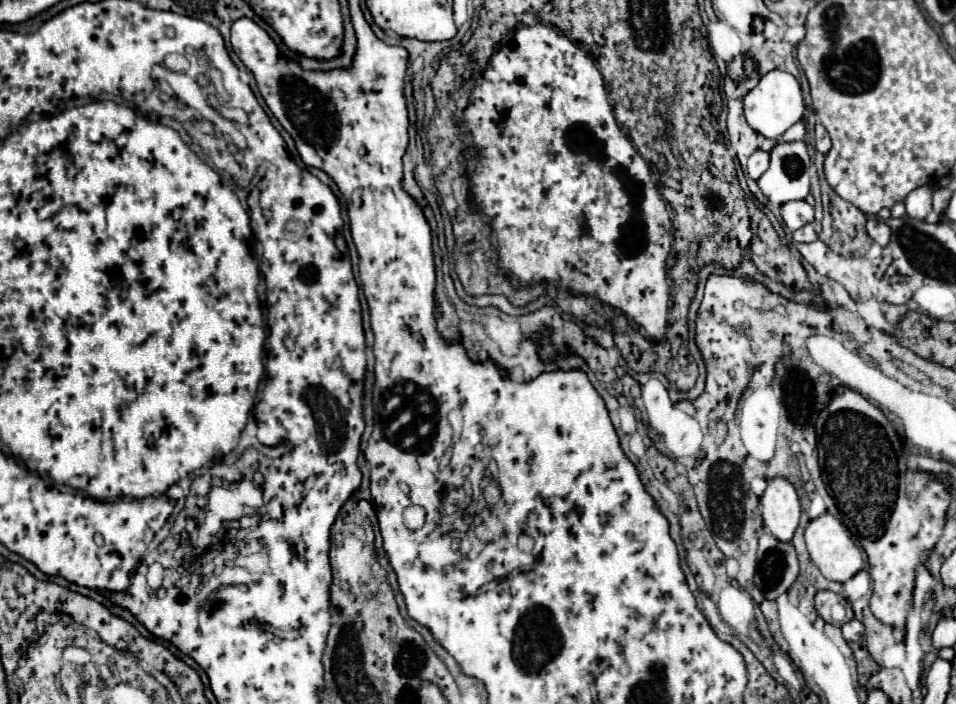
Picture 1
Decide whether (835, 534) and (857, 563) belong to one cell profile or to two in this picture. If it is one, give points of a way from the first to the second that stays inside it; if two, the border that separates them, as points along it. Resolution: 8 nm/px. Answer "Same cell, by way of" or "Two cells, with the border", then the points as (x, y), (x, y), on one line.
Same cell, by way of (844, 549)

